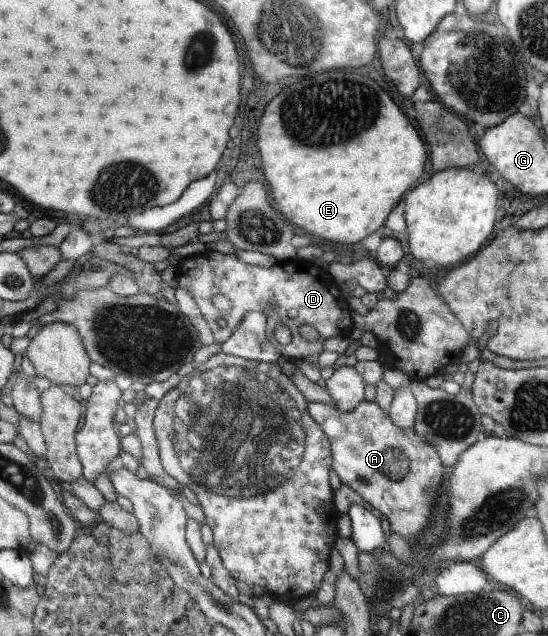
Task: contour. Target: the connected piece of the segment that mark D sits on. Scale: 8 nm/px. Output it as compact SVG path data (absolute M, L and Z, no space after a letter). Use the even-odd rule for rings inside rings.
M206 251L182 257L177 264L179 287L188 291L202 312L204 320L214 335L214 342L221 344L228 341L236 328L243 322L247 312L259 311L266 315L266 336L274 343L281 353L287 357L304 359L307 356L321 353L323 341L333 336L349 336L355 324L351 322L350 307L344 300L340 288L327 280L325 276L311 276L303 272L287 272L279 263L272 268L251 266L237 259L235 255L221 254L217 251ZM213 296L225 296L231 300L231 309L221 311L213 304ZM277 326L289 328L293 339L287 346L283 346L274 339ZM301 326L313 326L320 335L319 342L307 342L299 336Z

